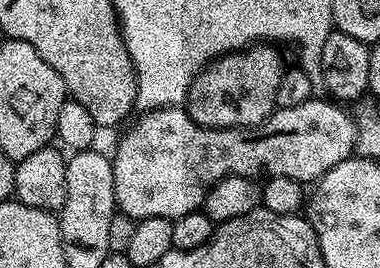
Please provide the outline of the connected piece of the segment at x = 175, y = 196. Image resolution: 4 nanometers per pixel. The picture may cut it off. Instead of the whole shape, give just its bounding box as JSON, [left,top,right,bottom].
[112,99,357,222]

